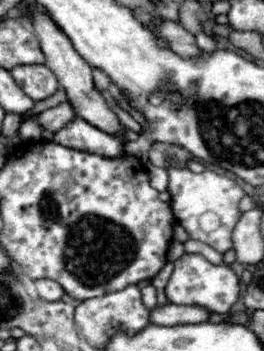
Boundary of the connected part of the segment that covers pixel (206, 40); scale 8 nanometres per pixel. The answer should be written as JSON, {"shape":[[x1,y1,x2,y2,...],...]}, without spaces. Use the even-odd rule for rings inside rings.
{"shape":[[198,34,196,36,196,44,204,50,204,52,212,52,212,50,218,50,218,42,216,42,216,38,212,36,212,34]]}

